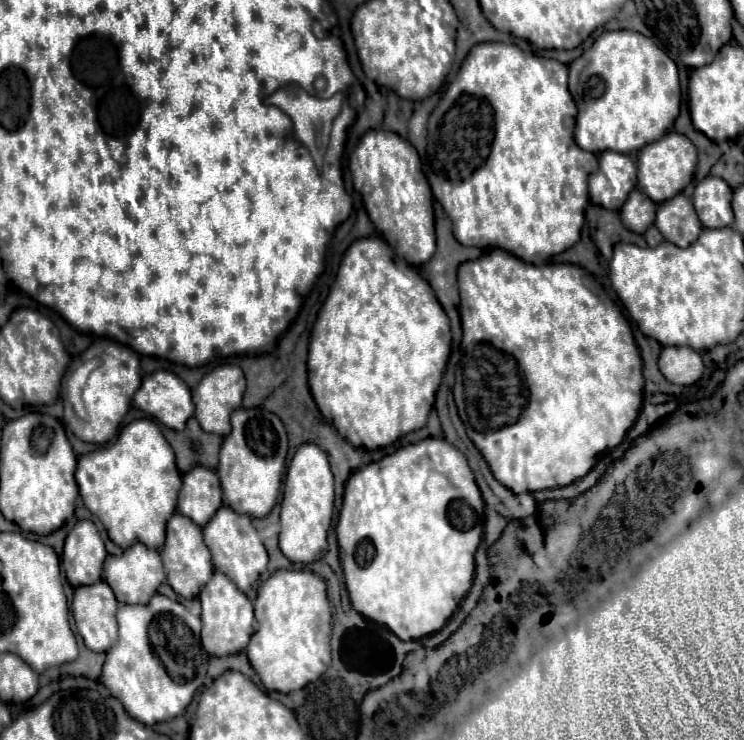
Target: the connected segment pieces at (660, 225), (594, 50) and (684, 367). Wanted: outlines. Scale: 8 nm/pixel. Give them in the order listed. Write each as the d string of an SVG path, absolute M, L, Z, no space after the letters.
M681 193L657 207L655 225L667 241L679 247L691 245L701 233L701 223L695 215L695 209L691 207L691 201Z
M605 31L599 39L595 39L591 49L587 49L569 65L569 91L579 111L575 141L581 149L591 153L607 149L619 153L639 151L639 147L645 147L647 143L659 139L659 135L669 131L679 115L681 91L677 65L649 37L637 31Z
M687 345L663 347L659 369L667 381L677 385L693 385L703 375L703 361L697 351Z

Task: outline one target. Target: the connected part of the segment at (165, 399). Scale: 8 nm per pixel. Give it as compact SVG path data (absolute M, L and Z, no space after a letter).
M171 371L145 375L133 405L171 429L185 429L187 419L193 415L191 391Z

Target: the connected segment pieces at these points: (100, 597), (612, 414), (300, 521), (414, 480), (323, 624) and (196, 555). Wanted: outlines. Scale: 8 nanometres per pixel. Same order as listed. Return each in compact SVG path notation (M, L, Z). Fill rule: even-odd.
M105 581L77 587L73 597L77 631L91 651L107 651L117 639L117 599Z
M493 249L475 261L463 263L457 271L457 283L463 332L461 345L491 343L500 351L513 355L523 369L531 393L529 404L515 425L483 427L481 423L475 423L473 413L465 413L463 423L467 427L469 439L481 451L485 461L491 461L489 467L495 479L501 485L507 483L505 487L511 487L515 493L563 487L581 479L595 465L599 453L613 449L623 441L627 429L635 423L641 409L643 365L628 320L623 317L619 307L607 299L609 295L603 291L603 287L595 283L583 267L571 263L542 264L537 267L503 249Z
M303 443L291 459L281 501L279 547L293 563L313 563L327 551L327 531L333 517L333 473L327 455L315 443Z
M423 439L353 471L345 485L335 533L345 585L355 611L387 625L403 641L439 631L471 589L483 519L481 491L475 485L467 459L445 439Z
M275 571L257 591L257 633L247 645L247 657L269 691L291 693L317 681L331 663L331 607L325 581L311 571Z
M175 513L167 523L167 539L165 539L161 555L163 555L163 563L167 567L167 583L173 587L175 593L179 593L187 599L195 597L213 575L211 553L207 551L207 545L203 543L201 527L191 523L191 519L187 519L181 513Z

